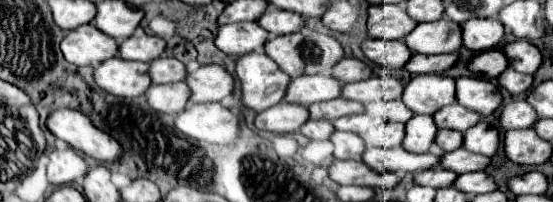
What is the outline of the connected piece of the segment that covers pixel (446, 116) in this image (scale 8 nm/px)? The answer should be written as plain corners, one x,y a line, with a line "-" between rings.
452,103
452,105
438,109
432,117
434,117
434,123
438,129
456,129
460,133
464,133
468,127
472,127
474,123
480,121
478,113
466,109
458,103

